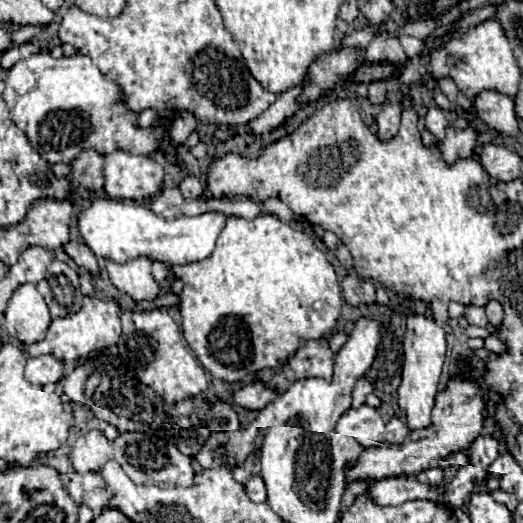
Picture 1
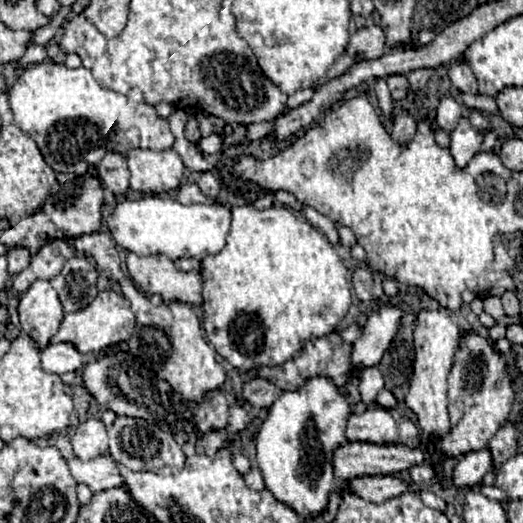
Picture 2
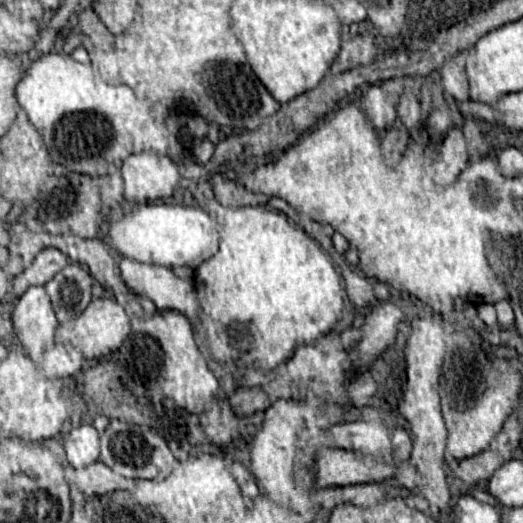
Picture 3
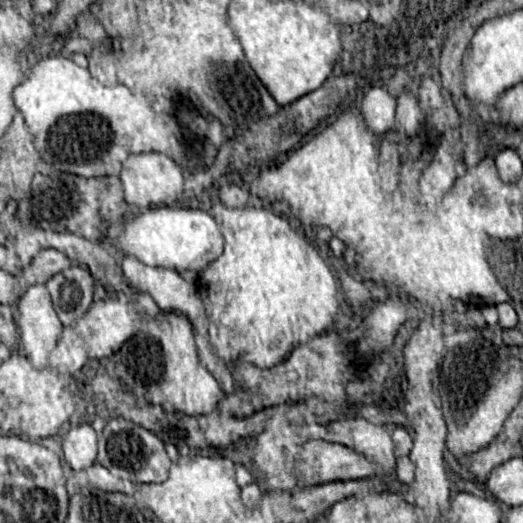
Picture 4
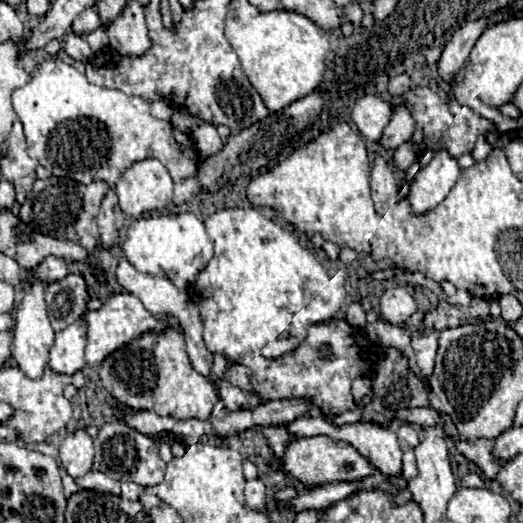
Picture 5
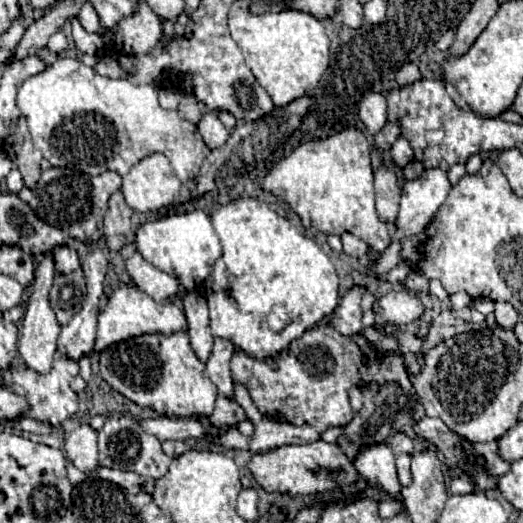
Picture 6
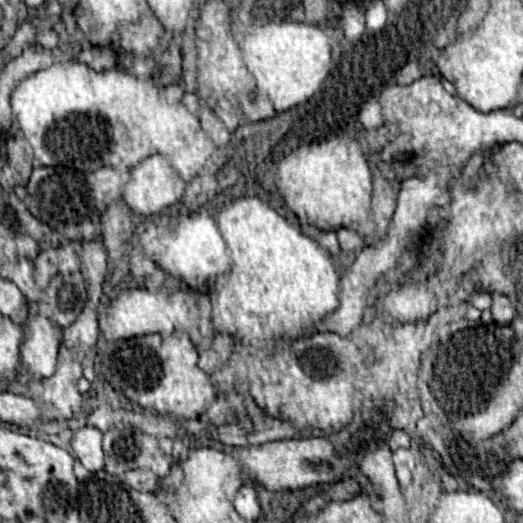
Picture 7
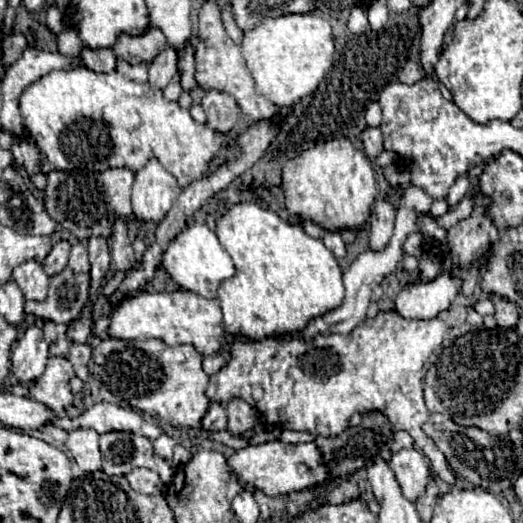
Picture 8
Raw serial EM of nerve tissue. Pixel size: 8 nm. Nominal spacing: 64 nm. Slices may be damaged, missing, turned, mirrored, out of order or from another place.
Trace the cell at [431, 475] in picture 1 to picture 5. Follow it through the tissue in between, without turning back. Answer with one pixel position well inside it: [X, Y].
[410, 472]

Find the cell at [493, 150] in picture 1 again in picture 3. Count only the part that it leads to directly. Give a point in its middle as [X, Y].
[512, 161]

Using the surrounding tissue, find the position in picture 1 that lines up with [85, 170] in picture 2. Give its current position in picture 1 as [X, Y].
[58, 173]

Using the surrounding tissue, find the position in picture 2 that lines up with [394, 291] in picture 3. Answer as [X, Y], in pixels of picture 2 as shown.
[401, 285]

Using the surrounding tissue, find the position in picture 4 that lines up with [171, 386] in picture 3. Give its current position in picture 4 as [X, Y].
[171, 388]

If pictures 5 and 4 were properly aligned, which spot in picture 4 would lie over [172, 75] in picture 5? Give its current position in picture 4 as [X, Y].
[174, 66]

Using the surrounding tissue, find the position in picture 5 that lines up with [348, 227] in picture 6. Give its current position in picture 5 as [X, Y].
[342, 234]

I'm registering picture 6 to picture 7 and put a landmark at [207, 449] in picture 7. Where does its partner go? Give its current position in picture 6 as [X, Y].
[208, 452]

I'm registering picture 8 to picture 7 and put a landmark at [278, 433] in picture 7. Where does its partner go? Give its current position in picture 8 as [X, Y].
[277, 436]

